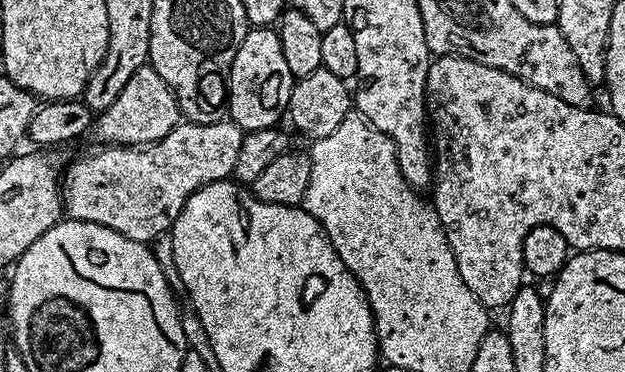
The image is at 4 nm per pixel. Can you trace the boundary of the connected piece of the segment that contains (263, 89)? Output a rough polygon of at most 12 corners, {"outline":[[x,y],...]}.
{"outline":[[251,28],[229,69],[228,121],[286,117],[294,81],[276,29]]}

